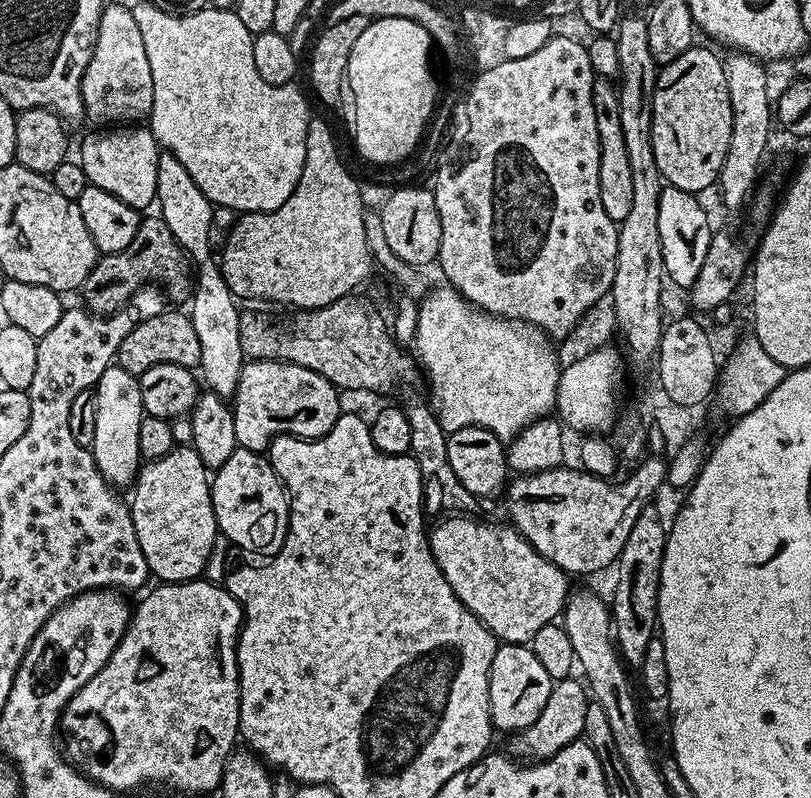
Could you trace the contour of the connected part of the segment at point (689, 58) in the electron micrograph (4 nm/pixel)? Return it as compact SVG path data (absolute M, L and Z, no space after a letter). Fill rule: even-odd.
M694 46L657 71L652 95L652 149L665 185L693 194L709 191L720 179L731 133L730 90L726 90L724 62L719 55Z

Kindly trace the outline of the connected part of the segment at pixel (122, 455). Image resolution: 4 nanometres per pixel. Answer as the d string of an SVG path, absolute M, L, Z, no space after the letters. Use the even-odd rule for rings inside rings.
M113 366L104 371L95 386L98 402L94 422L94 442L90 449L92 460L98 470L113 486L131 485L142 467L142 457L138 450L138 426L142 426L145 416L140 381L126 369Z

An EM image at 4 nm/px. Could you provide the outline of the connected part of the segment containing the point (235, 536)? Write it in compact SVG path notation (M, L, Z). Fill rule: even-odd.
M237 446L234 454L222 462L220 468L215 469L210 480L212 486L212 509L216 515L217 529L228 540L233 540L245 553L257 552L257 557L271 558L282 546L282 542L288 533L288 494L284 490L280 479L276 477L276 471L272 465L259 452L251 452L248 448Z

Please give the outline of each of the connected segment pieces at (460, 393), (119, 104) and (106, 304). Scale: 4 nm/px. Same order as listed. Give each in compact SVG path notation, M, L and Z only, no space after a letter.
M433 287L419 305L420 318L414 341L415 355L432 387L431 403L436 416L447 433L457 432L466 426L478 426L490 430L500 440L511 441L528 424L547 417L555 409L562 371L557 349L535 324L492 316L461 296L455 288L443 287Z
M105 3L102 18L96 31L96 45L92 47L92 57L84 71L80 87L85 117L96 126L132 126L151 117L154 106L154 78L150 74L150 58L146 58L146 45L142 42L142 30L134 22L134 14L126 3Z
M159 215L143 217L134 240L120 252L105 253L87 275L80 289L83 305L96 315L112 315L125 307L137 289L147 284L157 284L169 301L185 303L193 292L194 272L191 259L170 233L170 228Z

